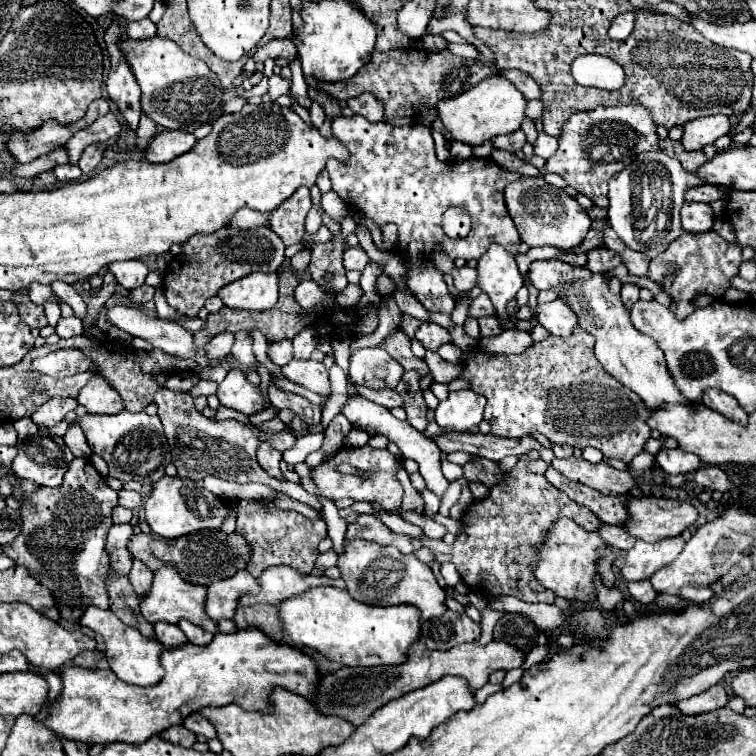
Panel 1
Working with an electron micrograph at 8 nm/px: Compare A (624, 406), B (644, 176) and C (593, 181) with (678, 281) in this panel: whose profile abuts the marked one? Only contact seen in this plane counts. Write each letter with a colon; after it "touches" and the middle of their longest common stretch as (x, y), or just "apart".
A: apart
B: touches (667, 247)
C: apart

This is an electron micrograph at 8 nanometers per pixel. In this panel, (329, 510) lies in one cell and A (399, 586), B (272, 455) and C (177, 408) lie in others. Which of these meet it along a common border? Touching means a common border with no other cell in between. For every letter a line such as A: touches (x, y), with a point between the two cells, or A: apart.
A: touches (342, 546)
B: apart
C: touches (321, 503)

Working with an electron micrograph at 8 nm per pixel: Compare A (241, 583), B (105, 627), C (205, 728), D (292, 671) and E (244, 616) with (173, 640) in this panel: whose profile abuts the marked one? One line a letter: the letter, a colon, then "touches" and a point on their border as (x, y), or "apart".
A: apart
B: touches (159, 642)
C: apart
D: touches (176, 646)
E: apart

